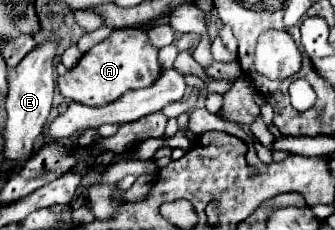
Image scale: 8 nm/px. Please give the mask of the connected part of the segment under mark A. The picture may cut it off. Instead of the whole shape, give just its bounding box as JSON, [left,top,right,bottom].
[58,29,162,107]

